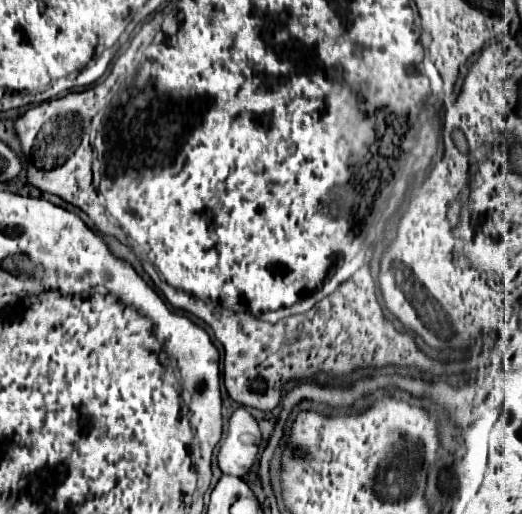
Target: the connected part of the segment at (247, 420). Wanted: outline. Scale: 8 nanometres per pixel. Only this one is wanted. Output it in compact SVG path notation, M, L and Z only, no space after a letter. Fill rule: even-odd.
M239 407L229 419L229 431L219 451L219 467L227 475L243 477L257 461L261 445L261 431L257 419Z

